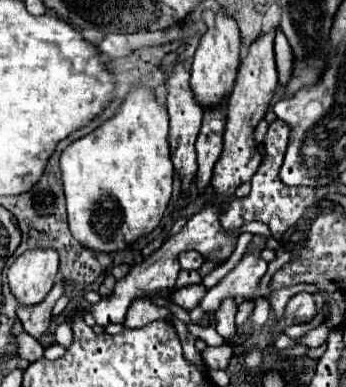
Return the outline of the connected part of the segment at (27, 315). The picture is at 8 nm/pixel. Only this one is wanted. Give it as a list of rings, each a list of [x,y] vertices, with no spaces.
[[[61,278],[59,282],[55,282],[55,286],[51,288],[51,292],[45,296],[43,302],[33,306],[23,306],[23,304],[17,306],[17,318],[21,320],[25,332],[41,340],[43,346],[49,346],[53,342],[49,338],[49,320],[51,320],[51,310],[57,298],[63,294],[63,288],[65,288],[65,280]]]

